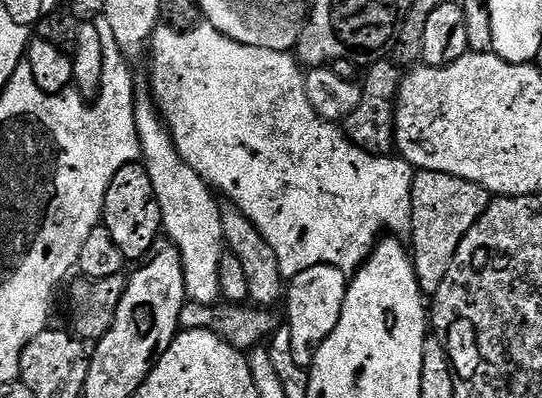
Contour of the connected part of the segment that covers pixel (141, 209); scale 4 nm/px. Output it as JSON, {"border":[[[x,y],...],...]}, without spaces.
{"border":[[[144,164],[125,165],[115,175],[115,179],[111,179],[105,192],[103,227],[111,235],[111,239],[115,239],[119,251],[129,263],[148,258],[151,250],[158,244],[157,233],[159,237],[162,232],[161,208],[157,206],[155,191],[151,187],[149,172]]]}

